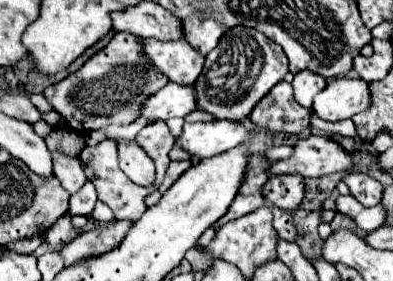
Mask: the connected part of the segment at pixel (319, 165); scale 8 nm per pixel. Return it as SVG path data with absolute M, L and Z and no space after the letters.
M310 135L306 139L300 139L296 145L294 145L294 155L290 159L284 159L284 161L278 161L278 163L272 163L272 169L270 173L274 175L280 175L280 173L300 173L302 177L322 177L322 175L328 175L328 173L338 173L338 171L350 171L356 167L354 163L354 157L350 151L346 151L340 143L336 143L334 139L328 139L328 137L322 137L322 135Z

